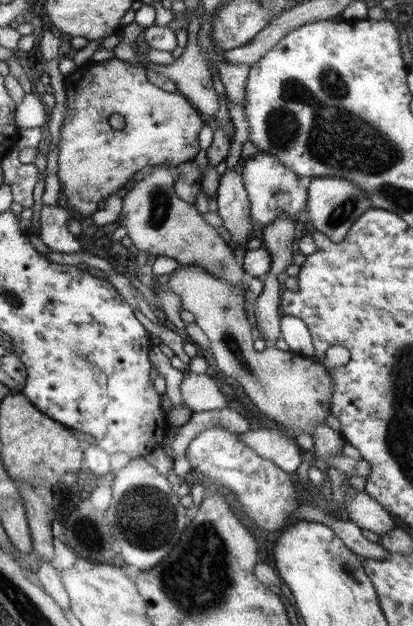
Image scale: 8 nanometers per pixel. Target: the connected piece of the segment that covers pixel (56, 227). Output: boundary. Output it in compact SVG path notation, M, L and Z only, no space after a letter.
M63 203L44 206L40 210L40 230L36 235L53 253L79 253L79 238L67 229L69 210Z

